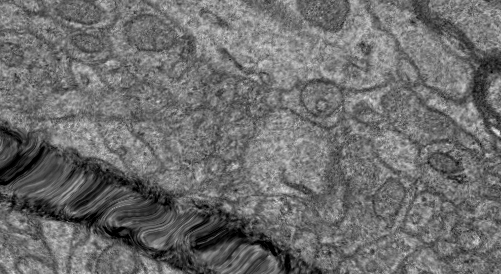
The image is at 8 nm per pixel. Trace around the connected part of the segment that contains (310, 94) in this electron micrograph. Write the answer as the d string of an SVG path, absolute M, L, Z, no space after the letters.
M312 81L301 87L300 100L310 114L325 117L341 110L343 91L330 82Z

